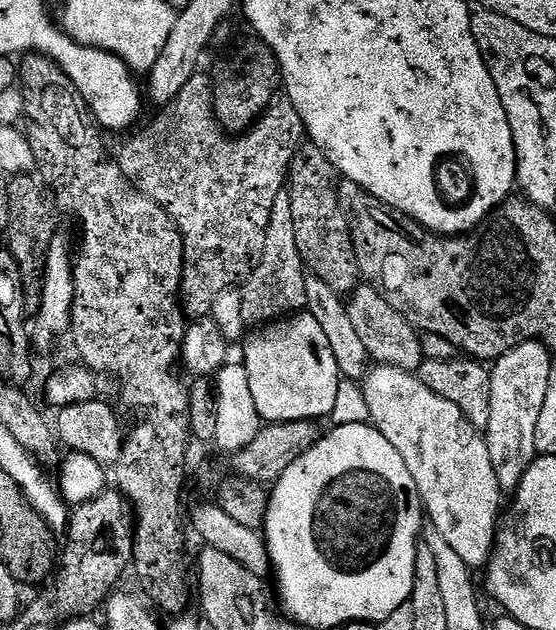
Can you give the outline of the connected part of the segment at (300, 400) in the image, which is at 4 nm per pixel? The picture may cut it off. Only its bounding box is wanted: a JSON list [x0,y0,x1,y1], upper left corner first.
[243,312,343,422]

